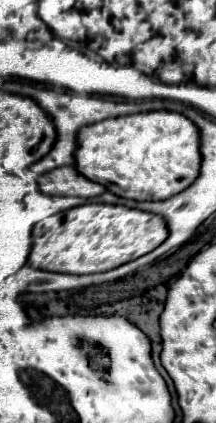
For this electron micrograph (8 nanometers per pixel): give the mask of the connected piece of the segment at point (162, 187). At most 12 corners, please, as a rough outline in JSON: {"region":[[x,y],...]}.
{"region":[[148,111],[78,131],[76,169],[136,201],[200,175],[200,131]]}

